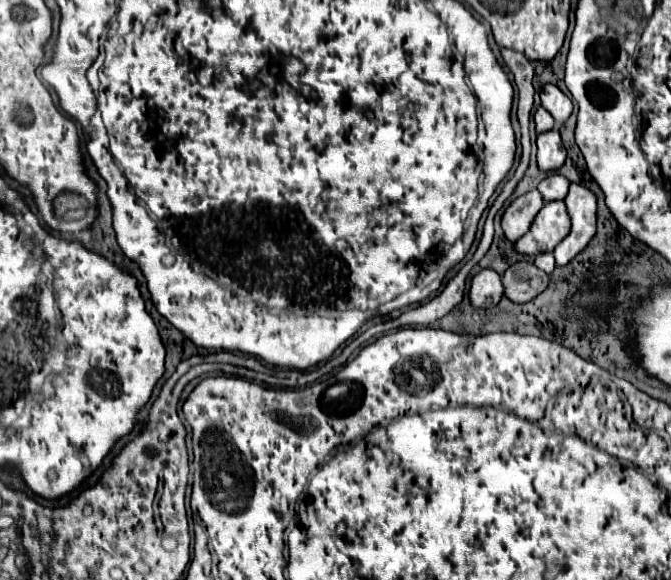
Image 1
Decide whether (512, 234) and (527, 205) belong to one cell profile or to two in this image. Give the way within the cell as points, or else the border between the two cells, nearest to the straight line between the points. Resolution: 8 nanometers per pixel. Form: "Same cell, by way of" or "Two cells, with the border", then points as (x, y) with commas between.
Same cell, by way of (519, 220)

